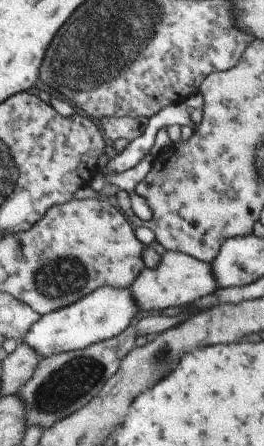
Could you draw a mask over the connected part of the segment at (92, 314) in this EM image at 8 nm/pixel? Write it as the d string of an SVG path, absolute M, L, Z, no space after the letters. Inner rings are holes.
M102 286L69 306L40 315L40 320L36 320L26 330L22 342L24 346L34 350L40 358L82 350L92 344L117 336L129 326L136 312L140 310L136 302L132 300L128 288L116 290L110 286Z

